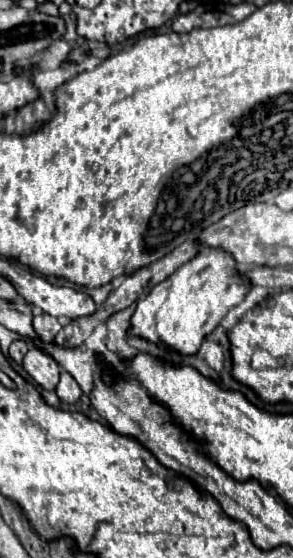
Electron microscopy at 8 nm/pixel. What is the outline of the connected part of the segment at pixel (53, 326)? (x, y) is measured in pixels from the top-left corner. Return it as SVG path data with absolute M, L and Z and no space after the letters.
M37 314L33 318L33 328L43 342L51 342L55 338L55 334L61 330L61 324L57 322L57 318L53 318L49 314Z

